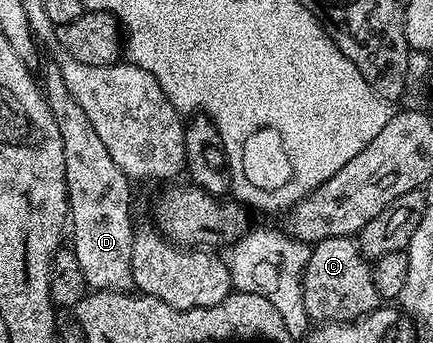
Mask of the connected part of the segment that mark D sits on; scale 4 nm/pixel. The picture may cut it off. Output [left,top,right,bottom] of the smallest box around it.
[43,63,135,293]

